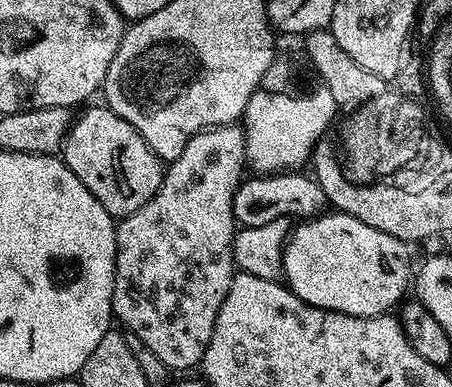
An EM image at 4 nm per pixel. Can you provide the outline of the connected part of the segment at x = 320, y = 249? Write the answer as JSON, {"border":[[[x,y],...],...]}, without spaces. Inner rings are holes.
{"border":[[[323,212],[301,221],[297,226],[300,227],[291,231],[284,246],[283,281],[288,289],[293,290],[302,300],[306,300],[306,304],[314,308],[337,310],[350,316],[378,316],[389,313],[393,309],[391,306],[395,307],[405,297],[404,289],[407,286],[409,289],[410,286],[409,243],[386,232],[378,232],[378,228],[370,228],[370,224],[362,224],[362,220],[354,220],[354,216],[339,212]]]}

